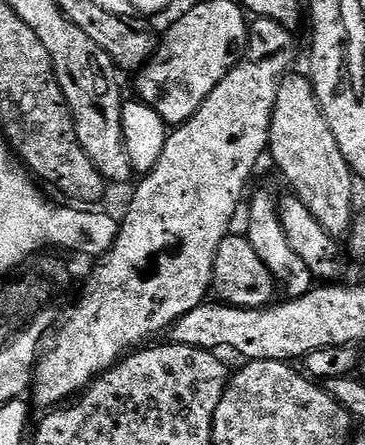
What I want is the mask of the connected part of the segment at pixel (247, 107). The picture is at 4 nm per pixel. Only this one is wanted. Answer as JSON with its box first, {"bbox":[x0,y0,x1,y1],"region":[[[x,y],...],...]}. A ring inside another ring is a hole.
{"bbox":[30,17,296,407],"region":[[[269,17],[255,18],[255,20],[253,20],[251,24],[249,24],[248,48],[244,50],[244,56],[240,58],[239,63],[237,63],[237,65],[233,69],[228,70],[228,74],[224,76],[224,78],[222,79],[222,83],[218,83],[218,87],[214,87],[214,91],[210,91],[210,95],[206,99],[206,103],[202,103],[202,107],[198,107],[198,111],[196,112],[195,115],[192,116],[192,118],[189,121],[187,121],[186,123],[182,123],[181,125],[175,126],[175,128],[173,128],[171,132],[167,134],[167,137],[165,139],[165,147],[162,150],[162,155],[161,158],[158,159],[157,165],[154,166],[152,171],[148,173],[147,176],[143,178],[143,180],[141,180],[144,181],[141,183],[141,185],[139,183],[135,186],[136,194],[134,195],[134,201],[130,206],[129,214],[126,215],[124,221],[120,222],[120,234],[116,236],[116,242],[114,243],[114,247],[112,248],[112,250],[110,250],[109,253],[103,254],[103,256],[99,258],[100,262],[98,262],[97,265],[93,267],[92,274],[89,275],[88,282],[86,282],[84,285],[84,294],[81,295],[80,302],[78,302],[77,305],[73,307],[72,314],[70,314],[68,317],[68,322],[66,322],[65,325],[63,322],[63,324],[59,326],[58,332],[55,334],[55,336],[57,335],[56,342],[54,342],[53,345],[49,347],[49,349],[47,346],[47,348],[45,348],[43,352],[41,352],[37,360],[36,372],[32,378],[32,388],[30,390],[30,393],[31,396],[33,395],[36,396],[36,401],[38,404],[48,405],[44,407],[59,407],[65,404],[65,402],[67,402],[69,399],[75,398],[77,394],[87,389],[88,386],[92,384],[95,378],[99,377],[100,374],[104,373],[107,369],[112,368],[112,366],[115,365],[117,361],[121,360],[121,358],[123,358],[125,355],[133,352],[133,350],[135,350],[137,347],[143,346],[145,343],[151,342],[153,339],[156,339],[156,338],[151,339],[151,337],[158,336],[160,332],[161,336],[161,334],[163,334],[165,331],[171,329],[172,324],[174,324],[175,321],[177,321],[178,319],[182,319],[182,315],[186,315],[186,311],[194,311],[194,307],[198,307],[199,305],[205,304],[207,297],[204,296],[206,296],[207,293],[210,293],[210,290],[212,289],[212,272],[214,271],[214,259],[218,255],[218,247],[222,243],[222,239],[224,237],[229,236],[231,229],[228,228],[231,227],[232,220],[234,220],[236,217],[236,208],[239,207],[240,200],[242,200],[241,205],[242,202],[245,200],[244,188],[247,187],[248,180],[251,179],[252,172],[255,171],[256,164],[258,164],[260,161],[260,156],[262,156],[263,153],[265,156],[266,150],[269,148],[268,132],[270,131],[270,119],[272,118],[272,112],[274,111],[274,103],[278,99],[278,87],[282,83],[282,79],[285,77],[285,75],[293,72],[295,66],[292,64],[294,64],[296,61],[296,41],[294,38],[292,38],[292,36],[294,36],[293,30],[287,29],[285,25],[280,25],[274,19],[270,19]]]}

